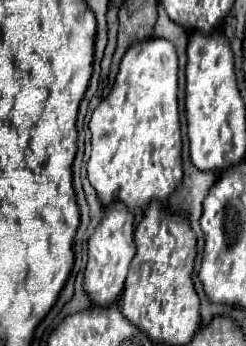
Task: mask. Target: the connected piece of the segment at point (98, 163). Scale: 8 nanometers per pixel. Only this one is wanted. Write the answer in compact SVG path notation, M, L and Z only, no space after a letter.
M151 38L133 44L119 66L119 74L111 94L97 106L89 122L91 130L91 158L87 162L87 176L103 206L123 202L127 208L145 208L151 200L167 202L169 194L181 182L181 132L177 108L177 54L175 46L165 38Z

